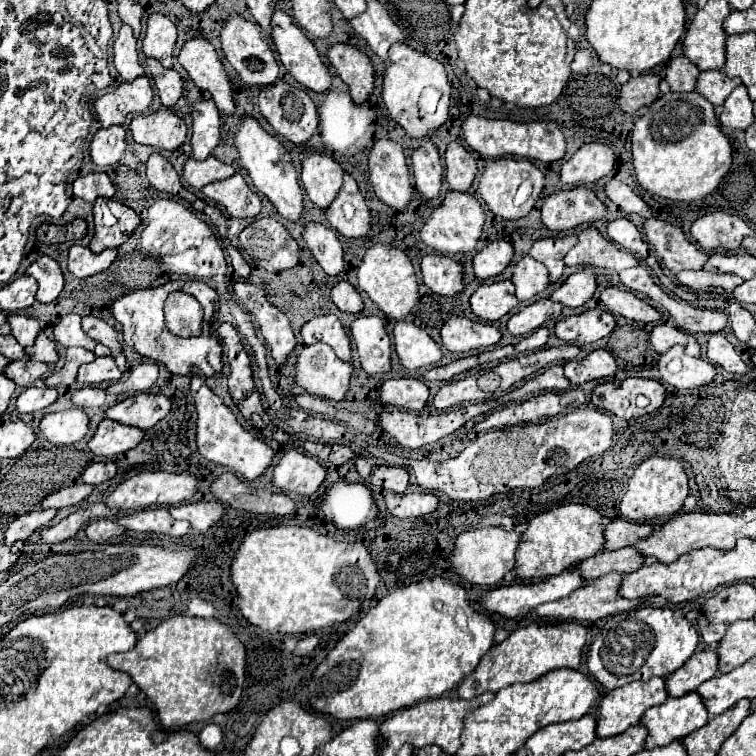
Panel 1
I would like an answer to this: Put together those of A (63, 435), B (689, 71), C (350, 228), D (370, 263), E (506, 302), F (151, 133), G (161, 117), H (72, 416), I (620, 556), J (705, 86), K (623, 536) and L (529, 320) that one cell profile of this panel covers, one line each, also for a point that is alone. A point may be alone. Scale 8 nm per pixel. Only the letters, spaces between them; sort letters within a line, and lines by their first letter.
A H
B
C
D
E
F G
I
J
K
L

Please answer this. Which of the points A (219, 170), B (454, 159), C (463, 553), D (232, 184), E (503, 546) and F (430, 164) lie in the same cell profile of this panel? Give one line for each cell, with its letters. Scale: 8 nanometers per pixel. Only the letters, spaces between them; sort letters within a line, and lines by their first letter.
A
B
C E
D
F

